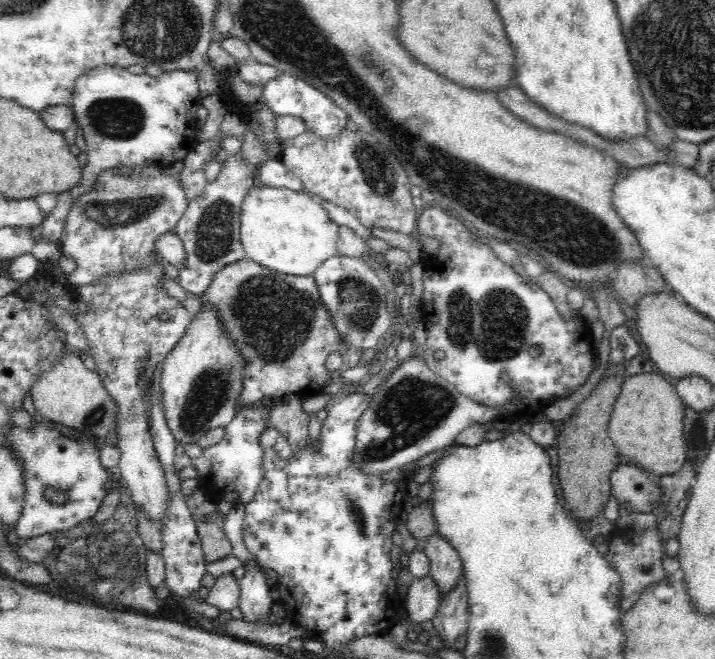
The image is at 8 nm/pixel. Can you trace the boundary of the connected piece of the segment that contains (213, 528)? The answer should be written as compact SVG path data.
M200 520L196 525L206 565L231 554L232 544L225 536L220 522L204 523Z

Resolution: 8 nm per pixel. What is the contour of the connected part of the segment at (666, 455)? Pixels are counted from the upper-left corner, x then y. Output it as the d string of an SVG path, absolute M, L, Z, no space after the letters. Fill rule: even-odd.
M657 371L630 375L616 398L616 406L610 418L608 434L614 446L628 462L638 464L658 479L666 474L674 474L687 460L684 444L684 404L678 400L674 386L670 386Z

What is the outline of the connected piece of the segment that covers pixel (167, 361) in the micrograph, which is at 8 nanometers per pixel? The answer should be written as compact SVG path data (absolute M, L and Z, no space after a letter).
M214 305L201 306L184 336L163 360L161 398L175 444L196 444L209 430L224 428L232 420L243 390L244 369L246 357L224 329L218 309Z

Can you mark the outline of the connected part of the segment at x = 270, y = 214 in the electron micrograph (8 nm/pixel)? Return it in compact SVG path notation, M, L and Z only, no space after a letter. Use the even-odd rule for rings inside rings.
M261 185L246 196L240 207L240 240L251 261L289 275L308 276L321 262L337 253L338 224L308 192Z

